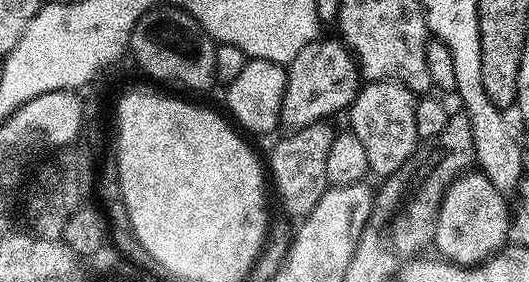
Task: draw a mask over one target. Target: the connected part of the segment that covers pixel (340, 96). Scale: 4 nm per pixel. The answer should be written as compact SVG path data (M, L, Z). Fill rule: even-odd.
M315 37L311 43L304 45L300 53L291 59L286 67L286 92L282 98L280 116L287 123L287 128L297 129L308 127L311 123L319 122L323 117L330 117L333 111L345 112L354 102L355 95L360 90L360 67L357 62L352 65L352 79L346 79L346 67L330 67L326 59L326 37Z

